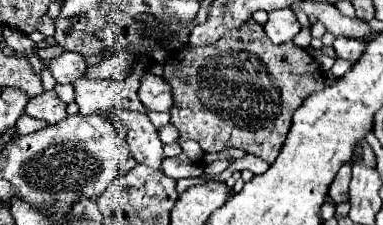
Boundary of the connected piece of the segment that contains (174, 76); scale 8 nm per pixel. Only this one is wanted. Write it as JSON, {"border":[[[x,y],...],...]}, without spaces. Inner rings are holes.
{"border":[[[253,18],[211,46],[181,48],[163,66],[163,78],[173,94],[171,124],[179,130],[179,140],[197,140],[203,152],[241,148],[269,164],[275,162],[285,142],[293,110],[309,94],[325,88],[323,80],[311,80],[315,76],[319,76],[319,64],[309,54],[305,56],[295,44],[271,44],[263,26]]]}

